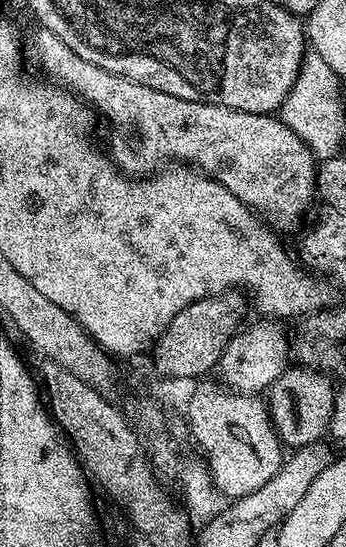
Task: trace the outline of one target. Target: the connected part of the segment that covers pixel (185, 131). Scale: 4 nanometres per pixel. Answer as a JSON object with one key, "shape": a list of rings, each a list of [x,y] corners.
{"shape":[[[43,27],[37,30],[32,37],[32,42],[29,45],[27,42],[27,56],[29,53],[52,76],[49,78],[55,84],[76,94],[81,101],[91,106],[99,116],[101,113],[112,124],[112,130],[108,133],[106,152],[121,173],[133,179],[143,179],[155,174],[161,167],[167,166],[168,160],[172,160],[172,163],[183,163],[203,173],[204,176],[212,177],[218,183],[222,183],[226,191],[230,191],[257,214],[265,218],[273,217],[276,220],[277,230],[294,228],[307,215],[312,200],[314,202],[317,200],[317,158],[304,144],[302,138],[283,124],[279,116],[247,113],[221,105],[194,103],[190,99],[174,99],[174,95],[166,95],[166,91],[154,91],[154,87],[142,87],[142,83],[134,83],[122,75],[114,75],[102,67],[94,67],[94,63],[86,63],[86,59],[82,59],[82,55],[74,55],[74,51],[70,51],[70,47],[66,47],[66,43],[58,39],[58,35]]]}

